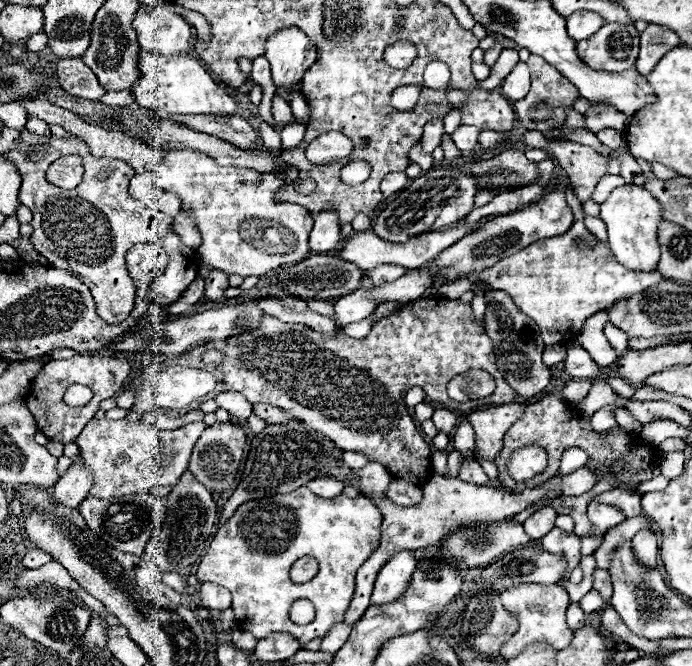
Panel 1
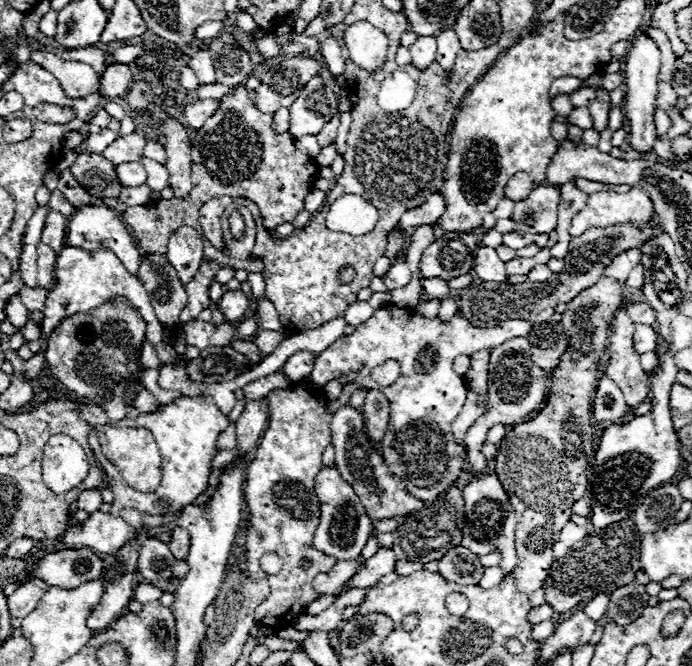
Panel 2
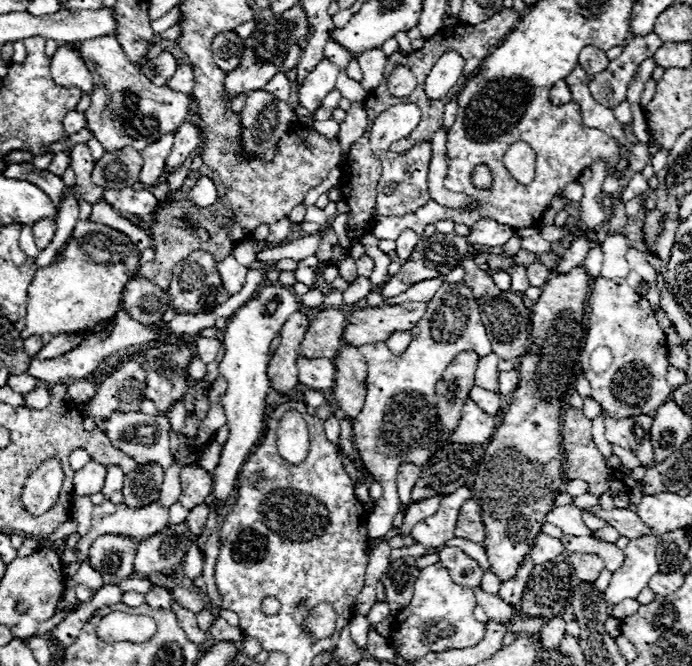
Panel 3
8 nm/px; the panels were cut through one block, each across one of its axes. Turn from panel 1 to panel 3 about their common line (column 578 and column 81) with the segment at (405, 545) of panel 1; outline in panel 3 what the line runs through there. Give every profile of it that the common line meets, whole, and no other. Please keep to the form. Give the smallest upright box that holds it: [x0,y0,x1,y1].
[74,460,106,496]

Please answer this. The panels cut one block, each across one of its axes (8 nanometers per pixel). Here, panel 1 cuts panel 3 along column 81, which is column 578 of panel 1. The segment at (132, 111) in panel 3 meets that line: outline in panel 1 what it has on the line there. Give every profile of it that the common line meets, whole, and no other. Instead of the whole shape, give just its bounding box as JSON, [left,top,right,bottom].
[576,22,640,72]

